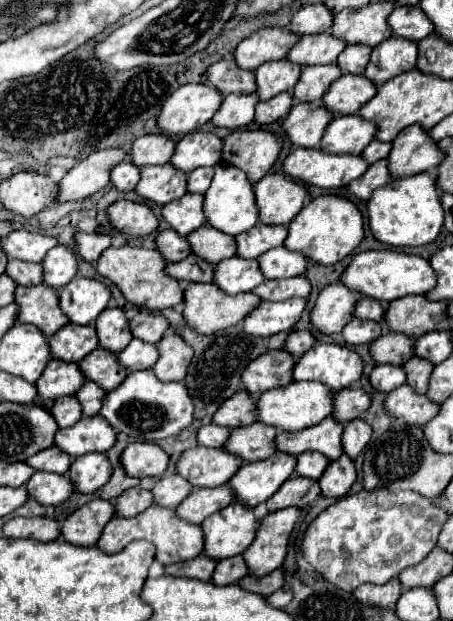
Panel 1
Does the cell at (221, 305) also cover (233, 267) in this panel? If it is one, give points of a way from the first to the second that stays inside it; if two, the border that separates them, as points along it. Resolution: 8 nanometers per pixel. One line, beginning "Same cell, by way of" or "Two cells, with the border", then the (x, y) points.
Two cells, with the border (213, 283), (217, 284), (217, 287), (219, 287), (221, 291), (224, 291), (225, 295), (240, 295), (244, 292), (252, 293)

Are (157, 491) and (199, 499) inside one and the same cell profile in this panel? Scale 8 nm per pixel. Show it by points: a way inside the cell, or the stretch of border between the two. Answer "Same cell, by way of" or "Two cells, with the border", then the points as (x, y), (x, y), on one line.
Two cells, with the border (174, 509), (176, 509), (176, 506), (178, 504), (183, 503), (184, 498), (187, 498), (192, 493), (193, 489)

